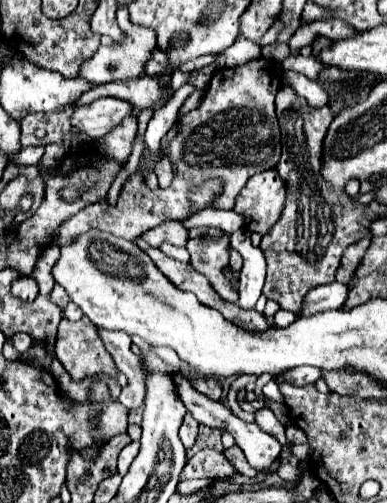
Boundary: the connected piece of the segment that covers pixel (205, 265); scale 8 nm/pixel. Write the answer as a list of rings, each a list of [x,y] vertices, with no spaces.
[[[222,234],[220,238],[212,236],[200,236],[190,238],[186,244],[190,252],[190,264],[196,272],[204,274],[212,288],[228,302],[238,302],[238,290],[236,286],[224,276],[224,268],[228,266],[228,248],[230,248],[230,236]]]

